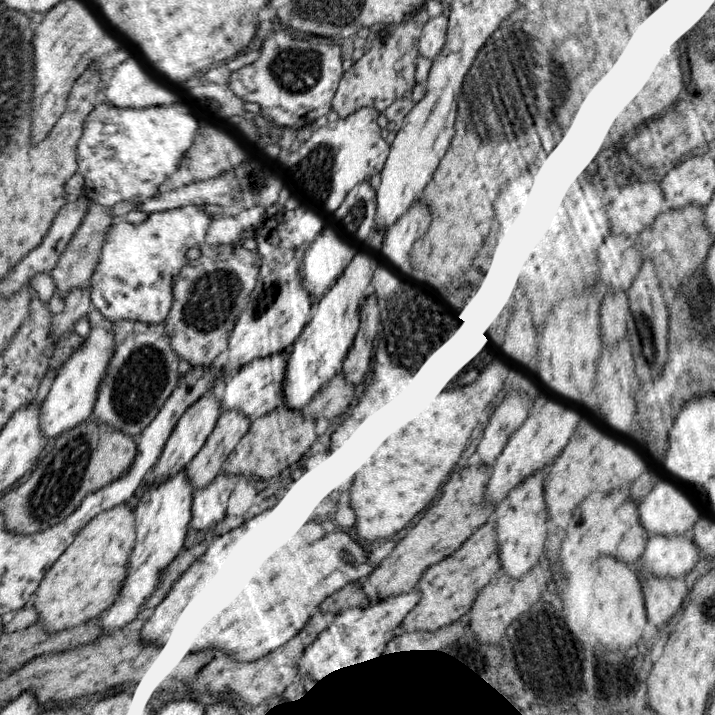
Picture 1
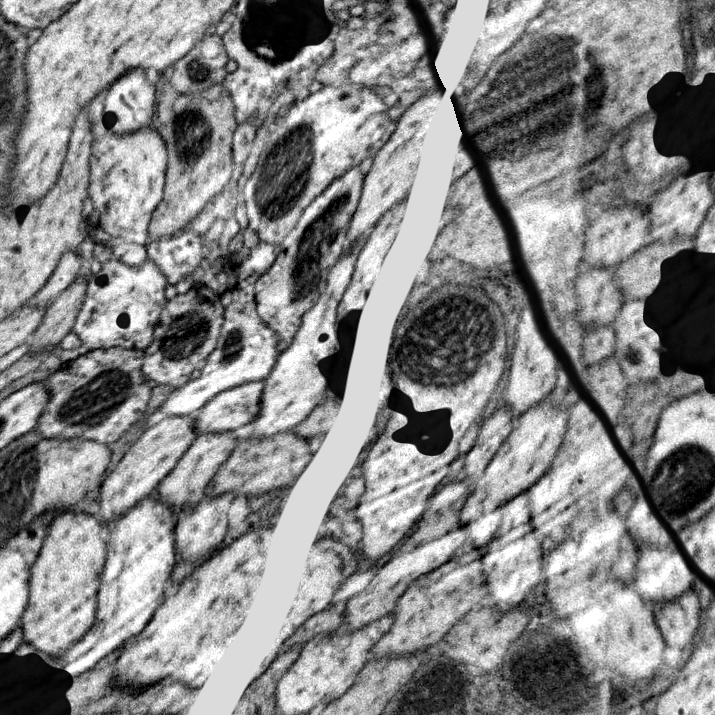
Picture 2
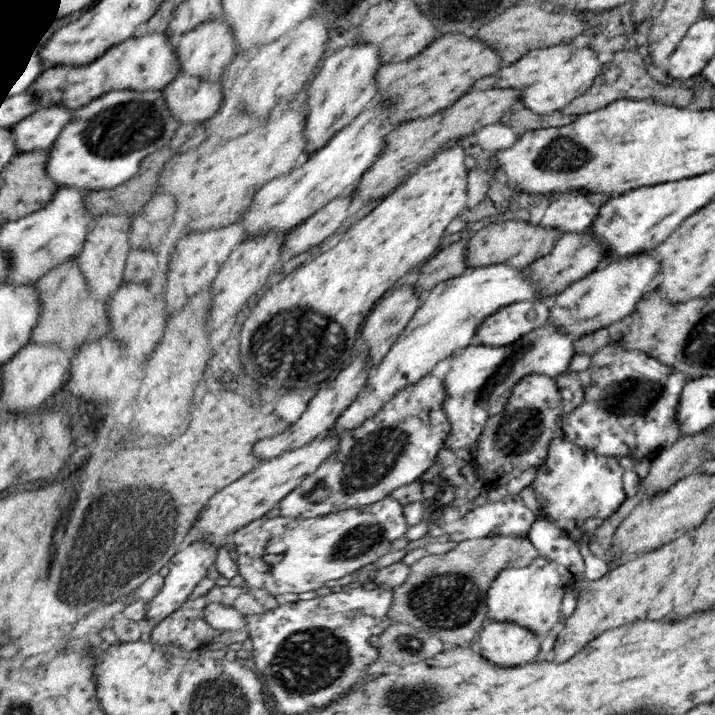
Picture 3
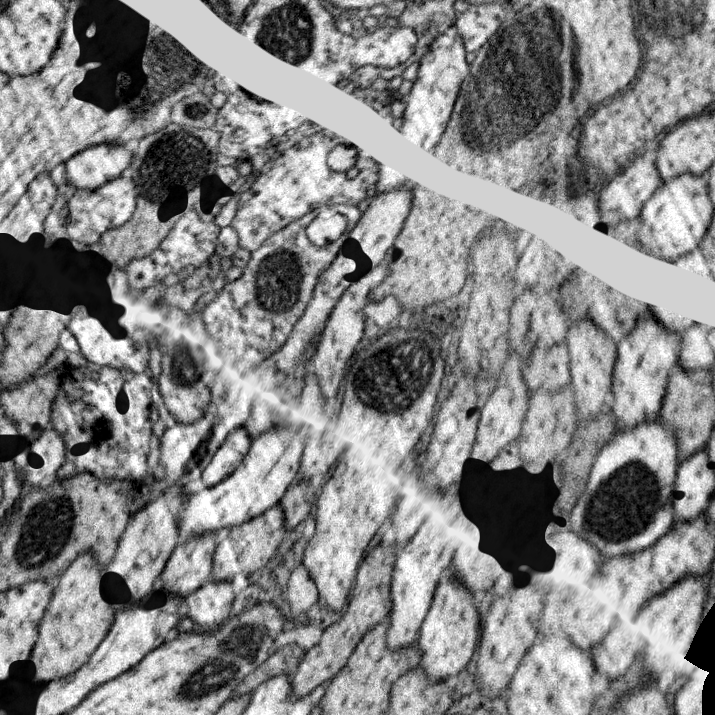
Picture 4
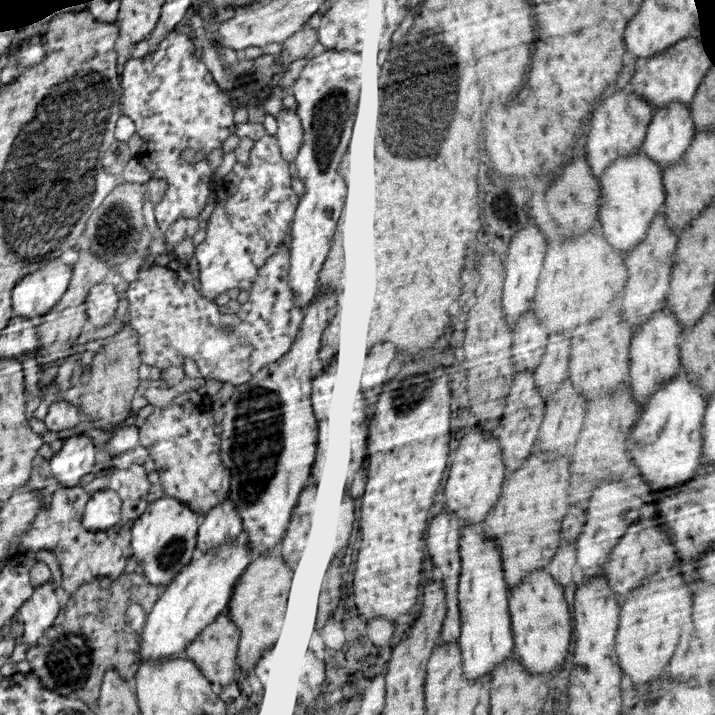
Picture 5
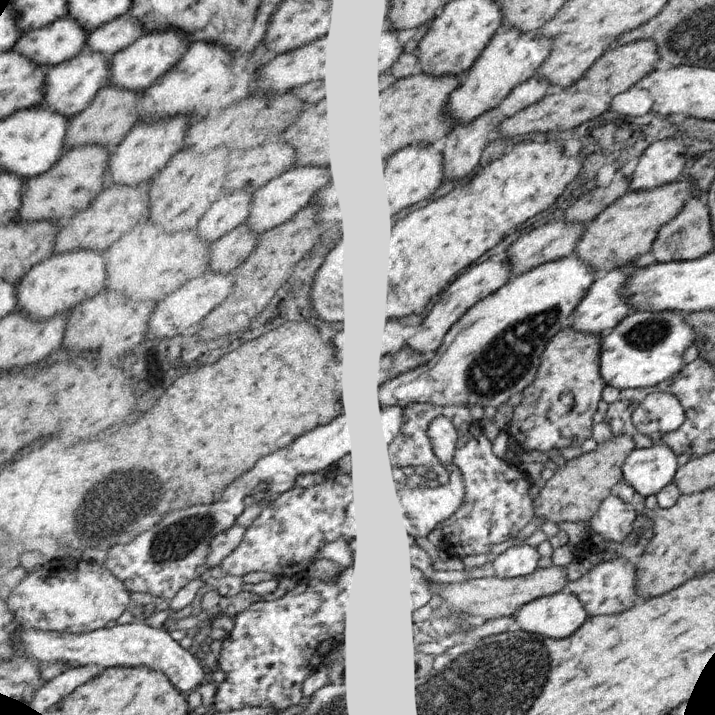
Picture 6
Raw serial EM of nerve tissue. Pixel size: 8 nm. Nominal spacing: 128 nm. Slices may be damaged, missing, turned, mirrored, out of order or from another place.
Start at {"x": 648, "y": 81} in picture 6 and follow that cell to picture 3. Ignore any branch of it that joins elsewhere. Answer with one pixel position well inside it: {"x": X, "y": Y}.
{"x": 544, "y": 81}

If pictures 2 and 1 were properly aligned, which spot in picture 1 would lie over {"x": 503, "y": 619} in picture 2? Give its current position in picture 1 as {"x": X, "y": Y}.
{"x": 500, "y": 609}

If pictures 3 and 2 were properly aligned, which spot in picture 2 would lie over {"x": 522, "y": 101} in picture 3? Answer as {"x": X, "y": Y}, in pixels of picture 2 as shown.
{"x": 318, "y": 646}

